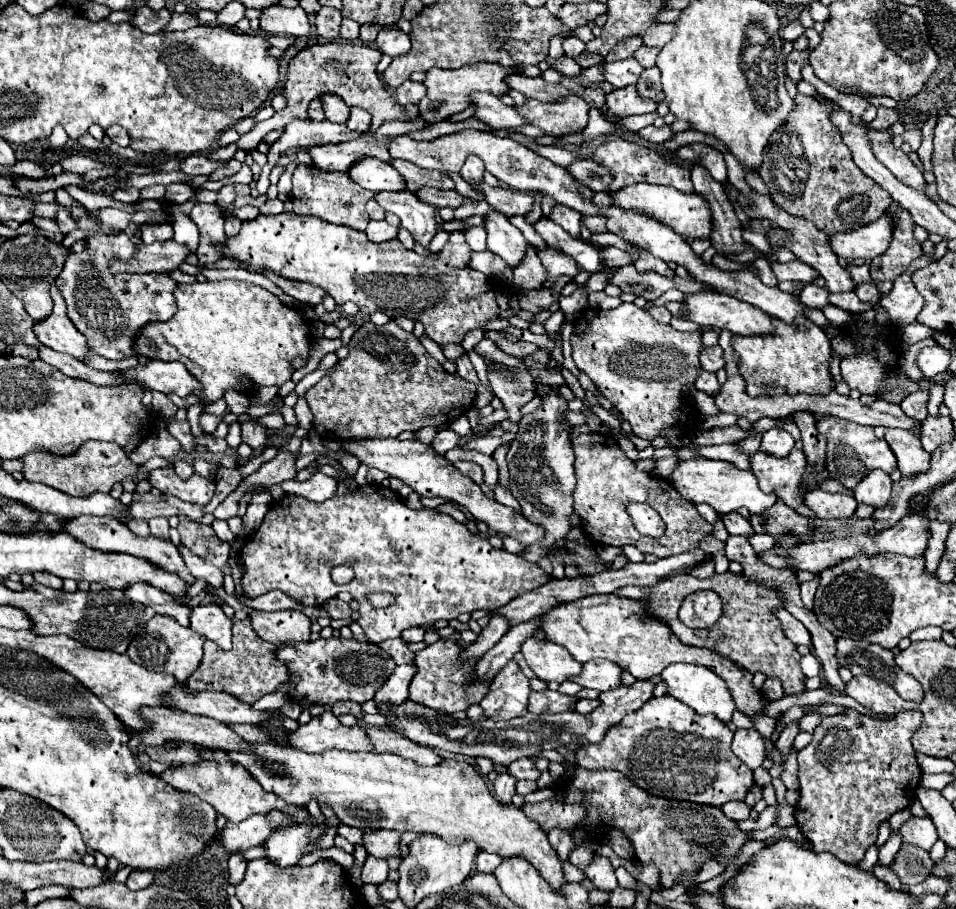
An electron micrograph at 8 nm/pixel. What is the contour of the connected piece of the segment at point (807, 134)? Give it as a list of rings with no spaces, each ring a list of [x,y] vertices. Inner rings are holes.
[[[798,94],[794,98],[796,108],[792,116],[788,116],[786,124],[782,124],[768,142],[768,148],[764,150],[764,160],[758,170],[760,178],[768,184],[772,192],[772,200],[786,210],[788,214],[800,216],[804,220],[812,220],[816,228],[820,228],[826,234],[836,234],[842,230],[854,230],[860,226],[866,226],[874,220],[878,220],[884,212],[884,208],[892,202],[890,194],[882,190],[872,178],[868,178],[852,160],[852,154],[848,146],[842,142],[842,136],[838,128],[830,122],[828,114],[834,108],[834,104],[828,100],[826,104],[820,104],[818,98]]]

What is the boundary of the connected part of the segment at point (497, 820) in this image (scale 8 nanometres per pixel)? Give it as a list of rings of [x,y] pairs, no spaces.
[[[228,724],[234,728],[244,740],[252,744],[254,754],[244,754],[244,752],[228,752],[232,762],[242,764],[260,784],[264,790],[278,794],[284,798],[288,804],[294,806],[306,806],[310,798],[316,798],[318,802],[328,802],[336,818],[342,824],[354,826],[354,828],[390,828],[398,832],[416,832],[416,834],[434,834],[440,836],[442,840],[450,844],[462,844],[466,840],[476,842],[480,850],[484,852],[494,852],[502,858],[514,858],[522,856],[526,858],[536,870],[548,880],[548,884],[558,890],[566,880],[562,876],[562,862],[552,850],[546,832],[520,808],[514,804],[500,804],[488,790],[484,776],[468,762],[460,760],[442,760],[436,766],[420,766],[412,760],[404,760],[394,754],[374,754],[374,752],[340,752],[336,748],[322,752],[322,754],[308,754],[296,748],[286,746],[284,742],[272,742],[268,734],[264,734],[258,726],[254,724]]]

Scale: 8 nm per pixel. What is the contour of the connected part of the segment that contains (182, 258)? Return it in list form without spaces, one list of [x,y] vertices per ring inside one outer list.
[[[174,240],[146,244],[142,250],[136,250],[134,258],[128,262],[112,262],[112,272],[172,272],[182,262],[186,262],[190,250],[186,244]]]

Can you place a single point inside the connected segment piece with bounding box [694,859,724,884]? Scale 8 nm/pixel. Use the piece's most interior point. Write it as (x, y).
(711, 869)

